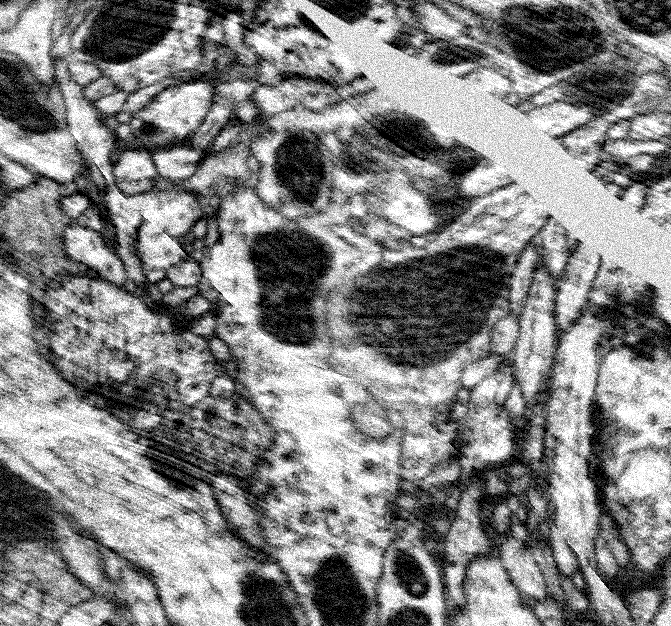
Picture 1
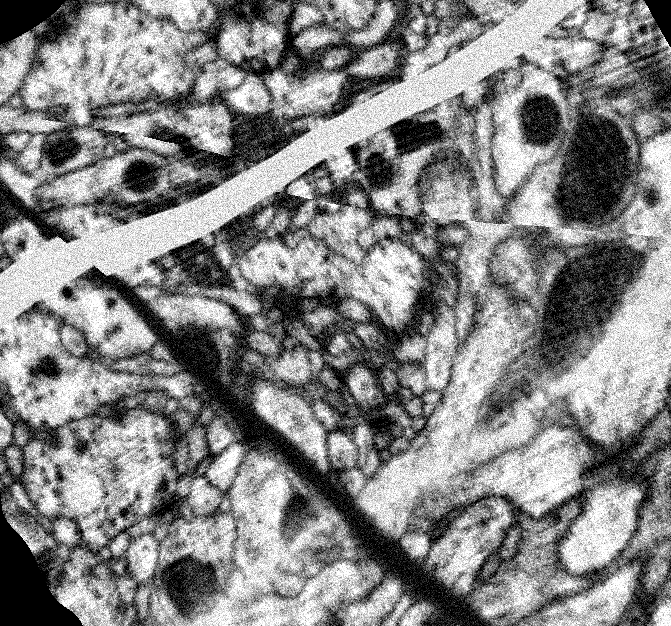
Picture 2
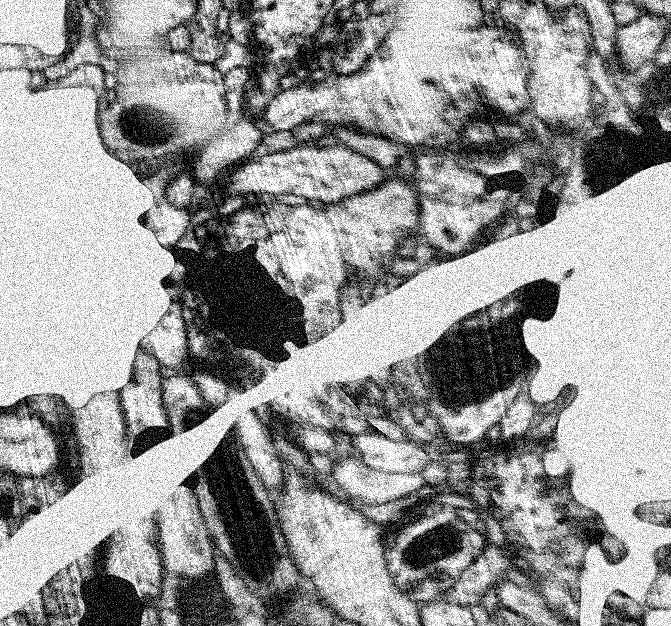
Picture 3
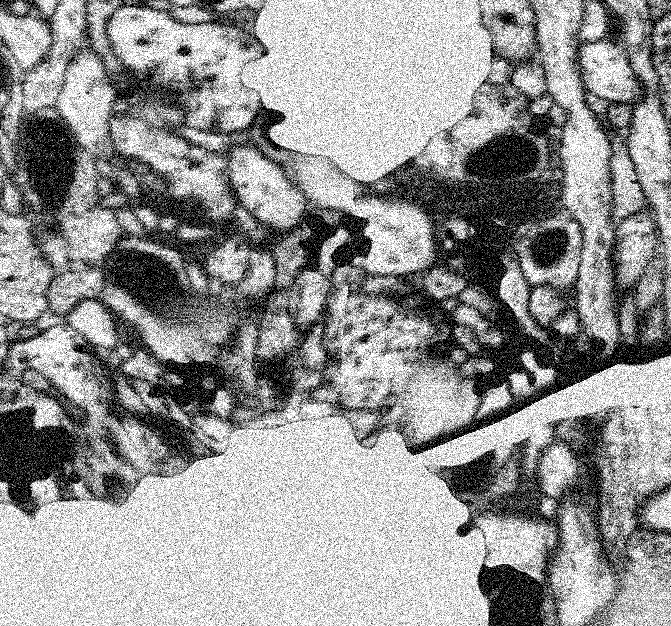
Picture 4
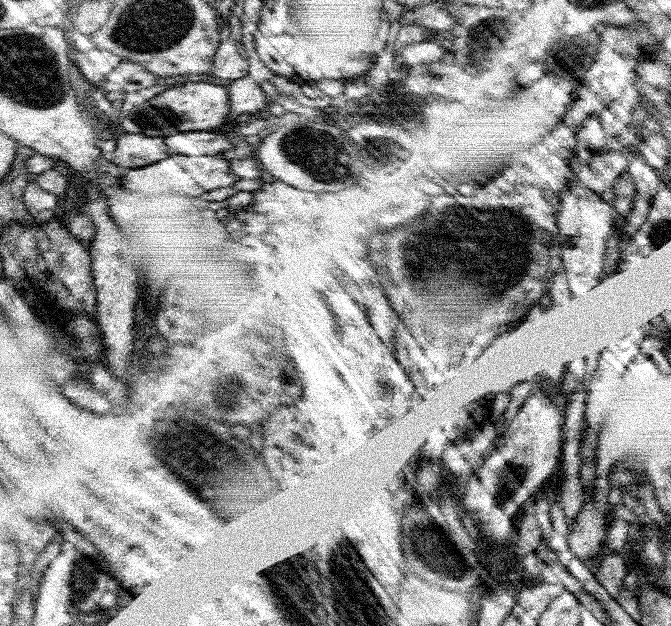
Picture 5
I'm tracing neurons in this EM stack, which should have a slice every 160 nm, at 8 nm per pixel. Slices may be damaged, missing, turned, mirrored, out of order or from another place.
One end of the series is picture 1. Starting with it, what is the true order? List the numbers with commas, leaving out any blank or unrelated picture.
1, 5, 2, 4, 3

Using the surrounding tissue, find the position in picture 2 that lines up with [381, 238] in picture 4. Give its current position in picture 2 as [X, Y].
[285, 421]

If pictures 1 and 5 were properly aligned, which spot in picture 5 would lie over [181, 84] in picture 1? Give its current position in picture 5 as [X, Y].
[186, 82]

